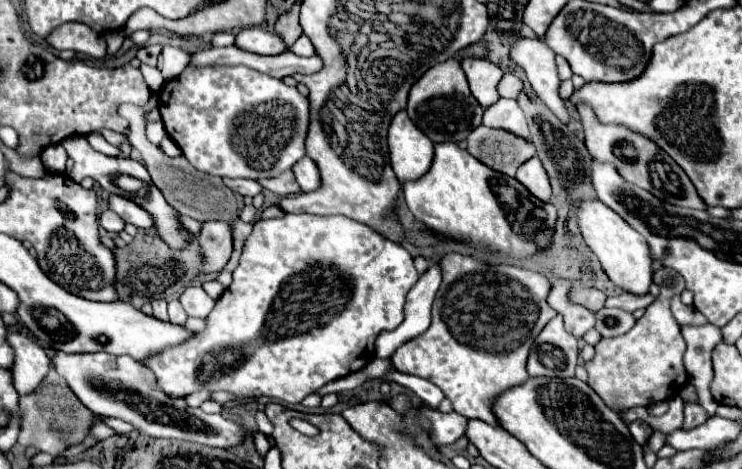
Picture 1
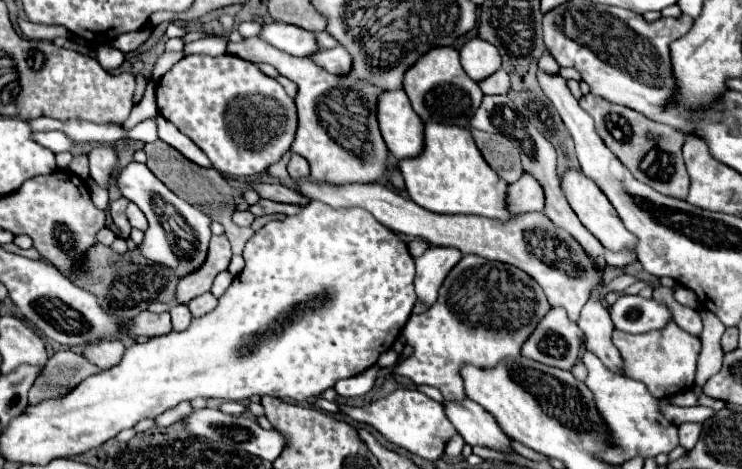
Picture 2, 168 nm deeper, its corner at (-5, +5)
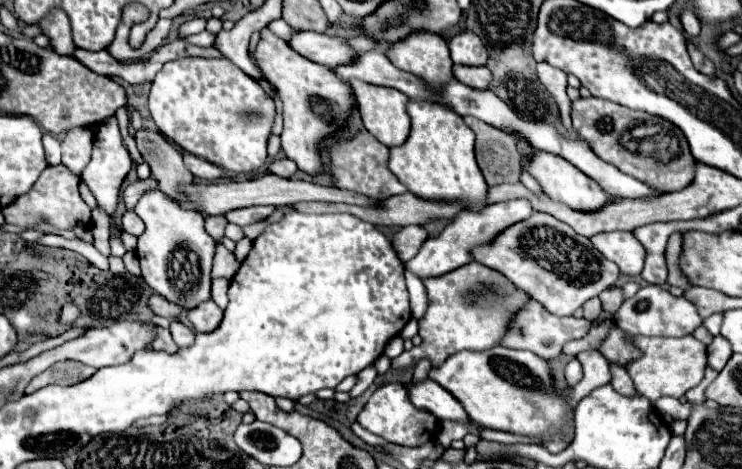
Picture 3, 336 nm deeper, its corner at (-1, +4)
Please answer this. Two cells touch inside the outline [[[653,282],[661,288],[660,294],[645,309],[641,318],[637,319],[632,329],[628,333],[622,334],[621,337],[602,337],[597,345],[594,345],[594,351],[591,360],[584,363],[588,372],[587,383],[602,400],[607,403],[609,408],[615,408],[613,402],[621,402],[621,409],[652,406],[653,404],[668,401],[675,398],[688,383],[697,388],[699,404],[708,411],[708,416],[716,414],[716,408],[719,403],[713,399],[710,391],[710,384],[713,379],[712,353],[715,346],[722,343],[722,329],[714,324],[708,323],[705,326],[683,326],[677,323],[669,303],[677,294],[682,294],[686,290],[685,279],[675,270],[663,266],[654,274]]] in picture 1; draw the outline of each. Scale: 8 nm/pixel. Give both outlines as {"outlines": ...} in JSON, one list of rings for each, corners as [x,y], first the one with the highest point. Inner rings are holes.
{"outlines":[[[[663,266],[655,272],[653,282],[661,292],[632,329],[621,337],[602,337],[594,345],[591,360],[584,363],[588,372],[586,382],[609,408],[615,408],[613,402],[621,402],[621,409],[652,406],[675,398],[688,384],[689,376],[683,362],[686,342],[681,325],[669,309],[672,298],[686,290],[685,279],[675,270]]],[[[708,323],[705,326],[683,326],[681,332],[686,342],[683,362],[689,376],[688,383],[697,388],[698,402],[711,417],[719,406],[710,391],[714,375],[712,353],[715,346],[723,342],[722,329]]]]}

